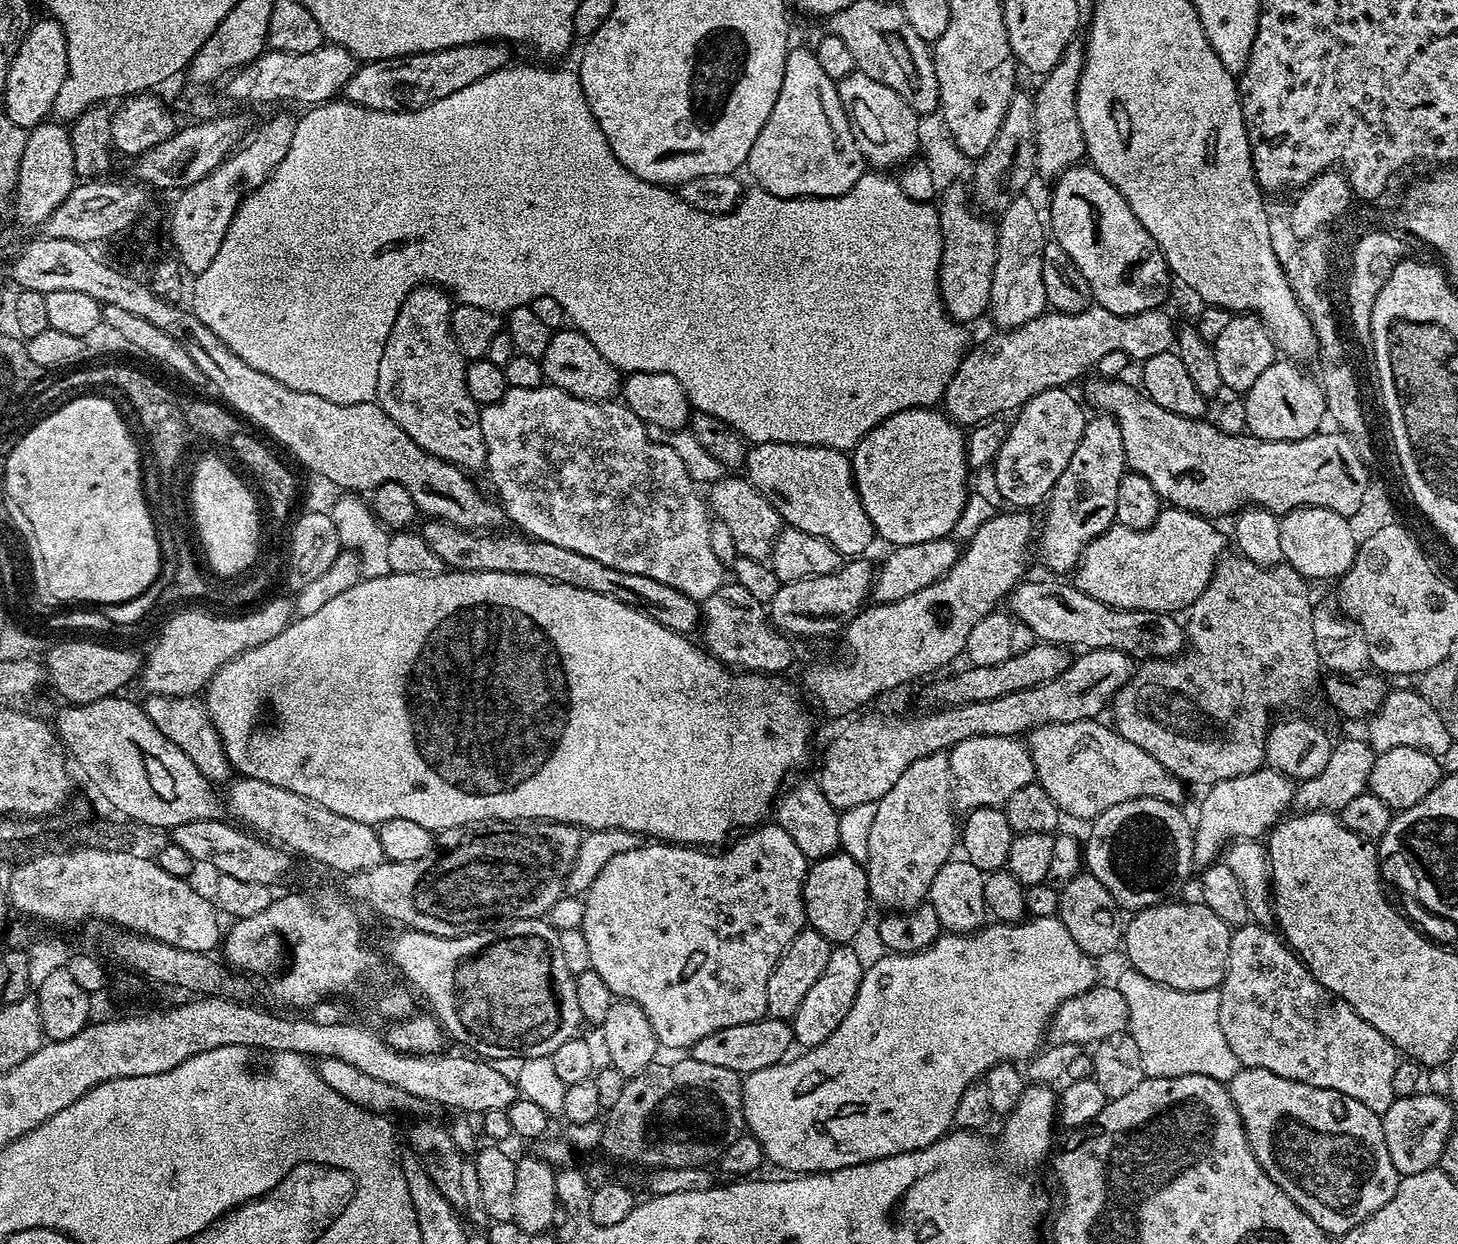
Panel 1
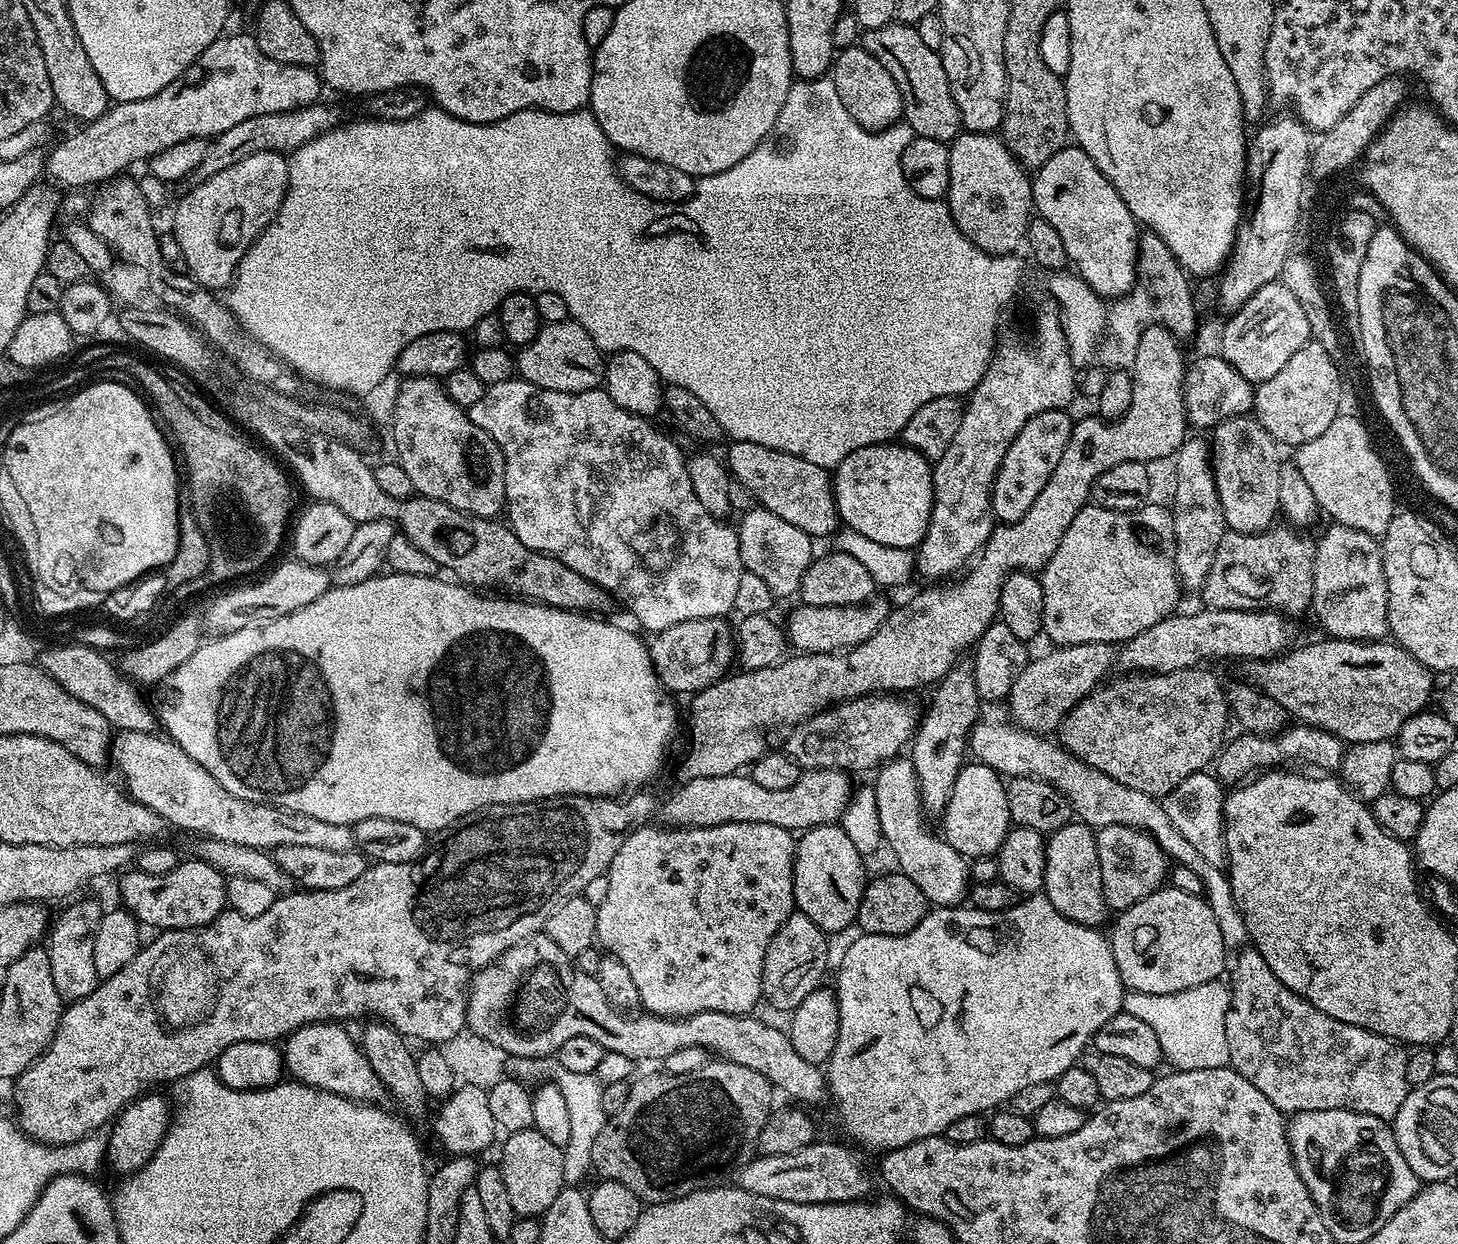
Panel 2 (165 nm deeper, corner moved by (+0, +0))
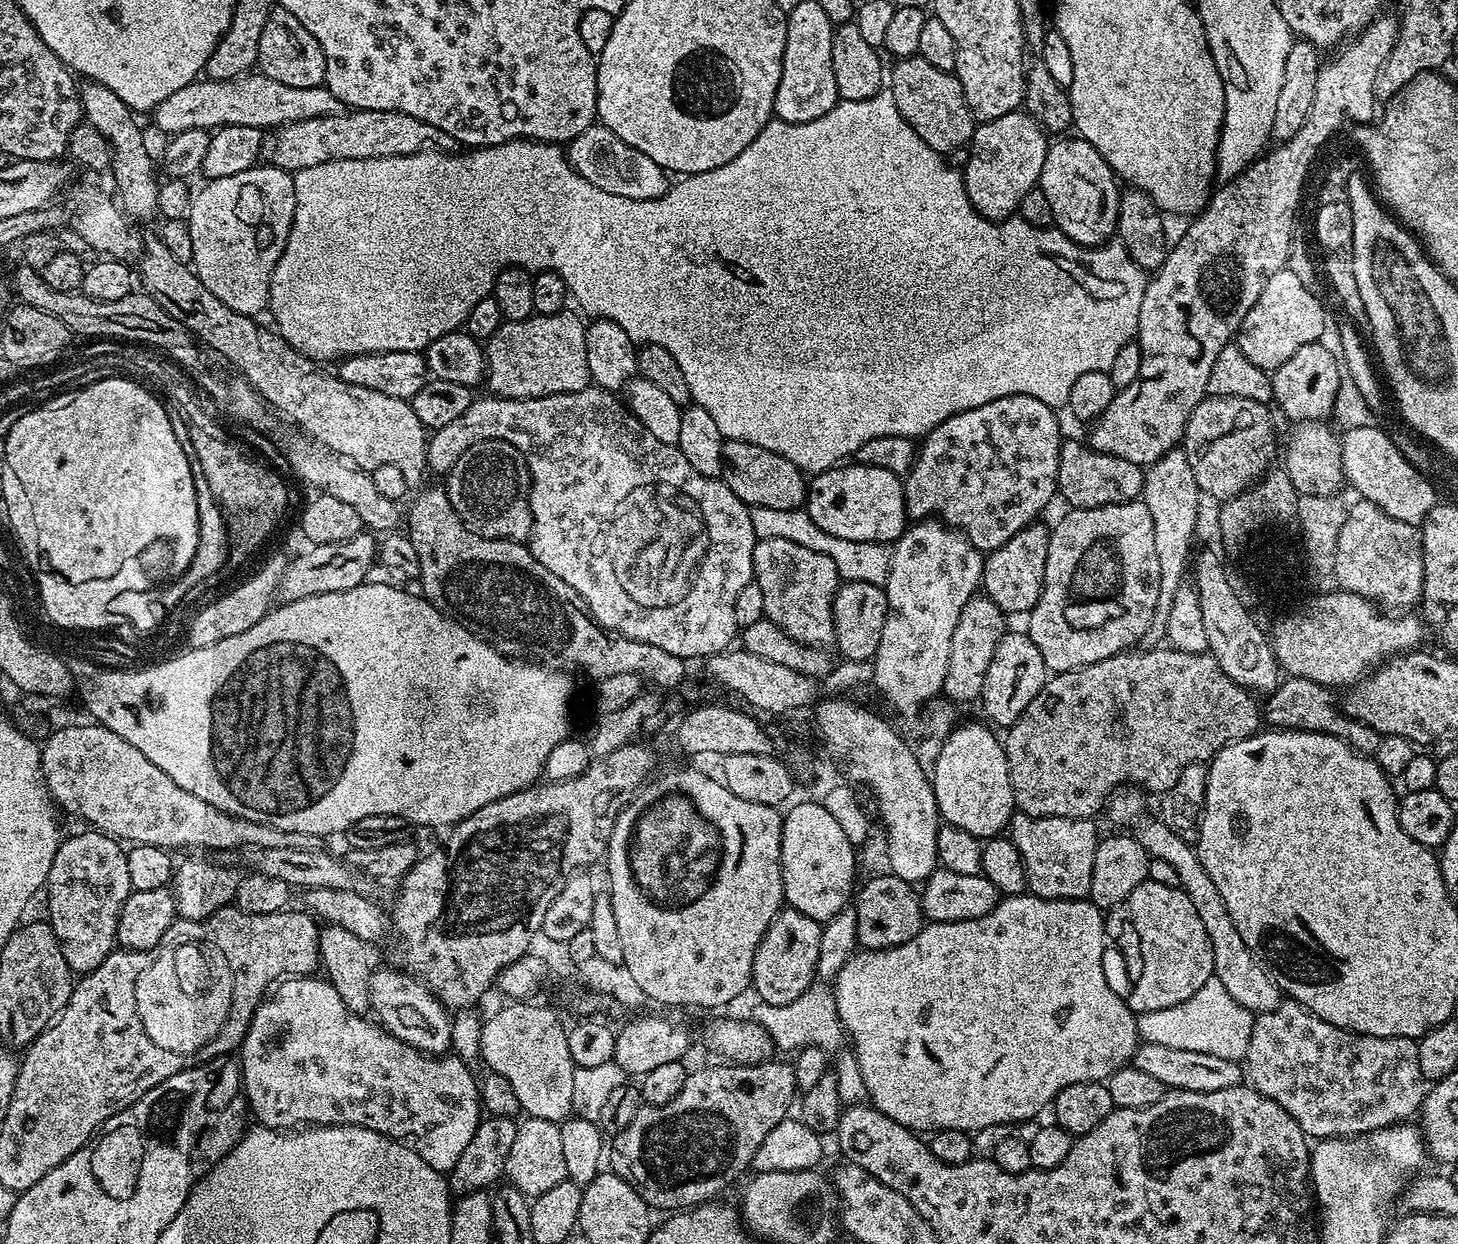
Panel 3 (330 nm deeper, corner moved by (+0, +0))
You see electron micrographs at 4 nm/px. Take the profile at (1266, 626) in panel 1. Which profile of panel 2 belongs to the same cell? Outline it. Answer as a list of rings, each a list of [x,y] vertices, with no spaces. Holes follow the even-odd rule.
[[[1273,526],[1264,532],[1242,534],[1228,530],[1218,545],[1213,565],[1202,587],[1203,603],[1209,608],[1222,610],[1242,610],[1259,612],[1267,610],[1279,612],[1289,618],[1297,618],[1312,606],[1314,594],[1314,558],[1316,557],[1316,540],[1304,535],[1303,531],[1292,526]]]

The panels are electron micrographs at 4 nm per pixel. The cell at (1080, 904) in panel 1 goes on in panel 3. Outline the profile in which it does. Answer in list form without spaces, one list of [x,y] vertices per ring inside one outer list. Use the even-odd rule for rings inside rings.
[[[1017,811],[1010,825],[1010,839],[1018,846],[1022,862],[1026,866],[1028,892],[1043,900],[1083,900],[1090,890],[1090,878],[1094,878],[1094,854],[1098,843],[1095,819],[1075,820],[1074,818],[1054,818],[1053,816],[1028,816]]]

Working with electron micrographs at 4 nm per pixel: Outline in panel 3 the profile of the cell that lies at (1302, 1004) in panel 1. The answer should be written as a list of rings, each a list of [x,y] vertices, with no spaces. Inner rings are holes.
[[[1291,998],[1253,1019],[1250,1046],[1242,1064],[1246,1069],[1247,1083],[1266,1098],[1278,1102],[1278,1106],[1298,1122],[1304,1135],[1316,1140],[1363,1136],[1391,1124],[1411,1121],[1424,1105],[1426,1095],[1422,1066],[1418,1066],[1416,1040],[1401,1036],[1378,1038],[1330,1026],[1330,1022],[1318,1018]]]

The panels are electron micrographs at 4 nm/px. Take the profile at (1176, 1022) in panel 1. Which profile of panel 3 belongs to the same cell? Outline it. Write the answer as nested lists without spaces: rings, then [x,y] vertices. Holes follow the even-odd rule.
[[[1213,978],[1207,980],[1192,997],[1186,998],[1186,1002],[1178,1002],[1178,1006],[1139,1013],[1136,1029],[1146,1044],[1174,1046],[1174,1050],[1198,1050],[1198,1054],[1214,1054],[1217,1058],[1240,1062],[1250,1046],[1253,1019],[1253,1013],[1234,1002],[1226,986]]]

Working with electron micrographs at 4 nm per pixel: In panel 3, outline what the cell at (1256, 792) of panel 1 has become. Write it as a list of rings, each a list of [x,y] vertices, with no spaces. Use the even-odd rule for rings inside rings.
[[[1288,676],[1281,679],[1276,689],[1267,693],[1262,704],[1262,716],[1268,720],[1273,729],[1283,730],[1295,728],[1297,732],[1321,732],[1330,734],[1352,747],[1353,752],[1359,752],[1361,756],[1375,757],[1380,745],[1381,735],[1370,726],[1358,722],[1353,716],[1347,716],[1343,707],[1338,703],[1338,696],[1333,689],[1325,684],[1310,682],[1310,678],[1301,676]]]

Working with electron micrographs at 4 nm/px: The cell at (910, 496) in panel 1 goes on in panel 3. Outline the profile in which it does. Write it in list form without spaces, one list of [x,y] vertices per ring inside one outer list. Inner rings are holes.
[[[855,462],[817,472],[807,481],[806,511],[814,524],[850,542],[895,542],[904,533],[904,482],[882,466],[866,466]]]

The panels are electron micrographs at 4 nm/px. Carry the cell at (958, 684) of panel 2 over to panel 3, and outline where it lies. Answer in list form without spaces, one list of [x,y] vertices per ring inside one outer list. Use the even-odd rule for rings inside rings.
[[[977,594],[962,606],[962,614],[958,614],[958,626],[954,626],[954,639],[950,642],[950,666],[946,670],[946,682],[944,683],[943,695],[947,699],[963,706],[971,700],[980,700],[980,691],[986,682],[986,670],[990,670],[990,658],[994,658],[994,649],[1004,637],[1006,631],[1006,613],[995,604],[989,596]]]

